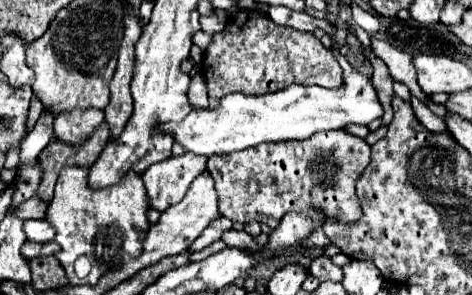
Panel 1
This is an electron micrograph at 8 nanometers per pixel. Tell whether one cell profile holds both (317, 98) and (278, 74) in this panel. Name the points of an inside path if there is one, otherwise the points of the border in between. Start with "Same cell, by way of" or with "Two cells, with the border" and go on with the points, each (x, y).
Two cells, with the border (210, 107), (215, 107), (224, 97), (232, 93), (258, 96), (284, 90), (290, 85), (339, 89), (339, 86), (342, 86), (342, 67)

